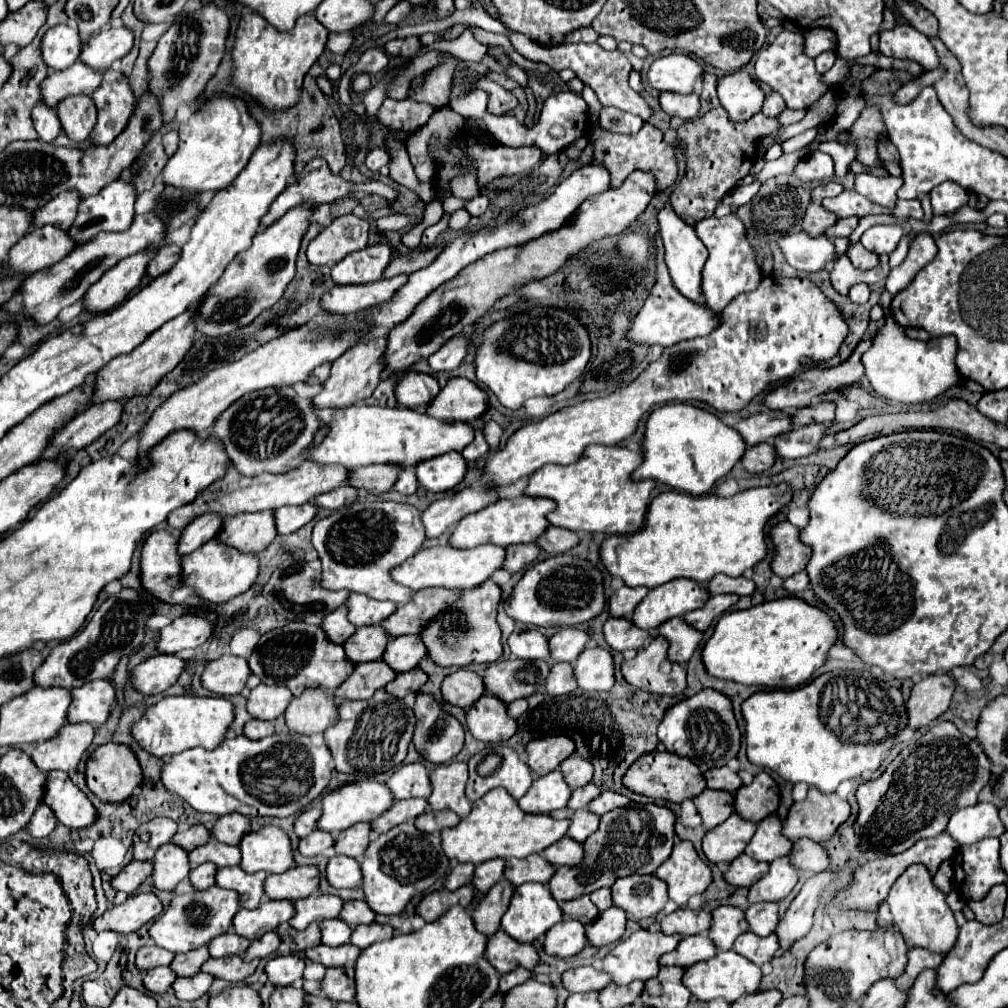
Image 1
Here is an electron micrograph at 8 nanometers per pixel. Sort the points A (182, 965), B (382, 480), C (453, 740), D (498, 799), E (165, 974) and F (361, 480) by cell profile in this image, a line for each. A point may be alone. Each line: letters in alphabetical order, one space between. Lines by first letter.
A
B F
C
D
E

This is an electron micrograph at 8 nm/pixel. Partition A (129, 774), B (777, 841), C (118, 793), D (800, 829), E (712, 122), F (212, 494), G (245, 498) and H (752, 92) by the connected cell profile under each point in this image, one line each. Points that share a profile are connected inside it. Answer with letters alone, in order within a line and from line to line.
A C
B
D
E
F G
H

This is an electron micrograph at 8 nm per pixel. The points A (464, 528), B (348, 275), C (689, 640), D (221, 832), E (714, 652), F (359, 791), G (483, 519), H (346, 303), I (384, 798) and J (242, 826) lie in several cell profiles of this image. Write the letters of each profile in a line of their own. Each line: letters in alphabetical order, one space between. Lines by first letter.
A G
B
C
D J
E
F I
H

